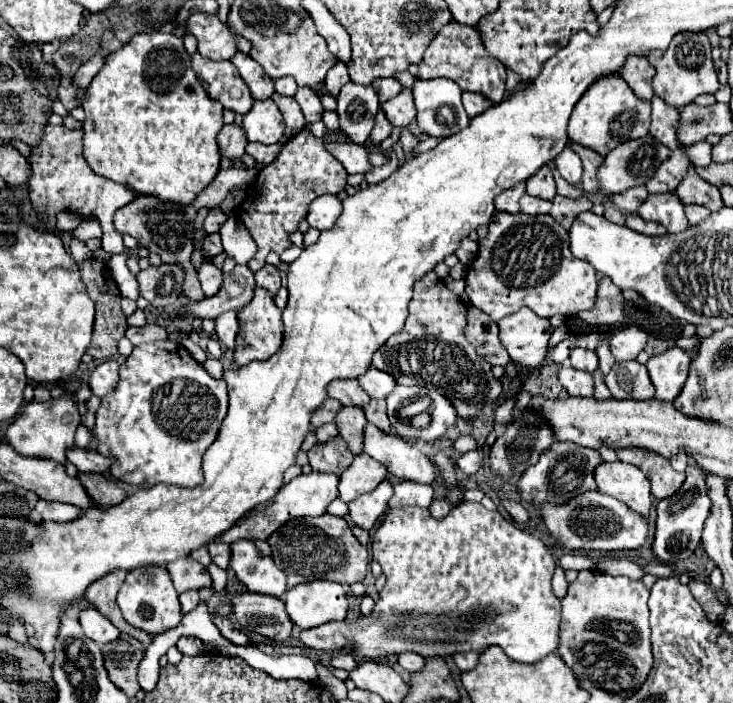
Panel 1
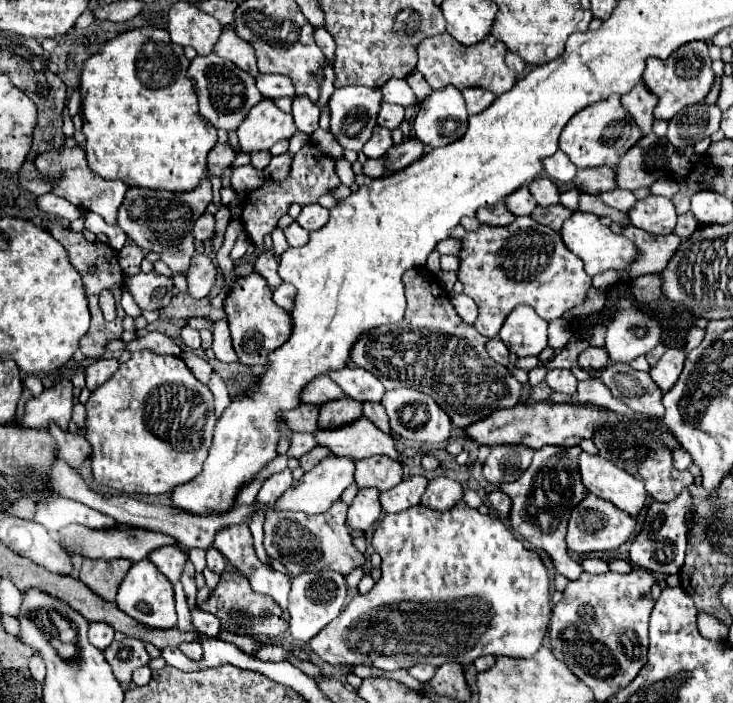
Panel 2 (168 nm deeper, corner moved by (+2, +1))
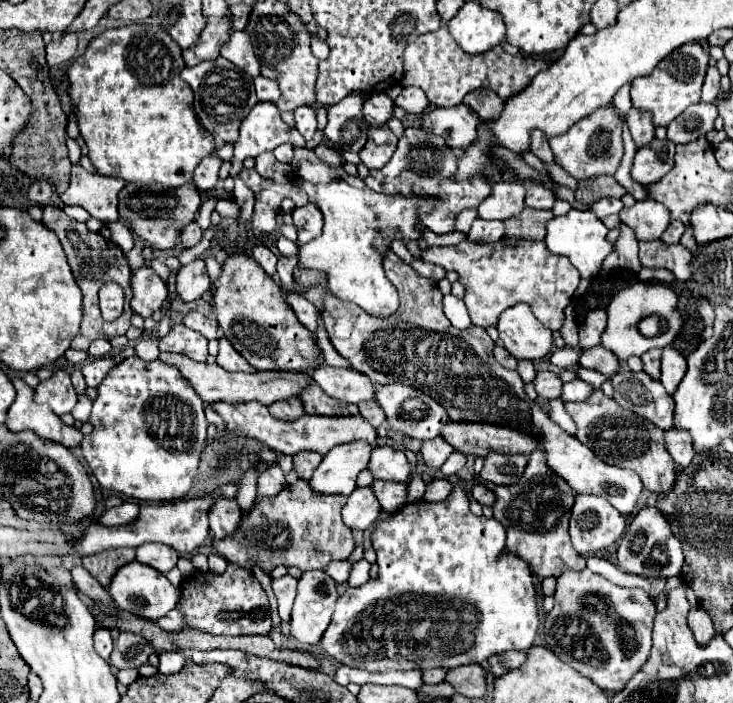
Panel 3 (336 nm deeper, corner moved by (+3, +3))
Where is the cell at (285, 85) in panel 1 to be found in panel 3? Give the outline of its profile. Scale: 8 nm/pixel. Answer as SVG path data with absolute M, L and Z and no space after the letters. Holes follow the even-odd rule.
M258 75L258 77L254 79L254 87L256 87L256 93L258 93L258 99L260 99L260 101L270 101L270 103L274 103L274 101L278 101L280 95L282 95L278 83L274 83L274 79L266 79L266 77L262 77L262 75Z

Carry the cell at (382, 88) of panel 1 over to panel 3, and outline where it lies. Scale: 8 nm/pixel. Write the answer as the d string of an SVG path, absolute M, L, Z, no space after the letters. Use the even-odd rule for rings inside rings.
M402 87L400 95L394 99L396 107L402 107L406 113L424 113L428 107L428 99L422 89L418 87Z

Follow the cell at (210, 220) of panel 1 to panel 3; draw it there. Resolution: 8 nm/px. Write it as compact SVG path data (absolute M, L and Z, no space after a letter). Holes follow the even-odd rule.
M192 221L190 225L186 225L184 229L182 229L182 233L180 233L180 239L182 239L182 245L184 247L194 247L194 245L198 245L200 241L202 241L202 229L200 229L200 225L196 223L196 221Z

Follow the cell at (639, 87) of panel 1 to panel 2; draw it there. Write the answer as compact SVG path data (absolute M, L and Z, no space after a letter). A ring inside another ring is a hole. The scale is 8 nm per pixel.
M637 83L629 93L621 97L621 101L627 113L633 117L633 121L639 125L639 129L643 129L643 135L651 133L651 125L655 121L653 109L657 105L657 97L649 93L643 83Z

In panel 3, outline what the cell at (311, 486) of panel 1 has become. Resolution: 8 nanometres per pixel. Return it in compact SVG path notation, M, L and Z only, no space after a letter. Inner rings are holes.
M368 443L338 445L324 455L322 463L308 481L316 495L350 495L356 489L356 477L370 461Z

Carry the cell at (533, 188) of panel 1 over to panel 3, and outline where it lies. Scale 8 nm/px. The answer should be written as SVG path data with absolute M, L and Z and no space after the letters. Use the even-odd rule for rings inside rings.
M526 183L526 205L534 209L552 209L556 195L542 183Z

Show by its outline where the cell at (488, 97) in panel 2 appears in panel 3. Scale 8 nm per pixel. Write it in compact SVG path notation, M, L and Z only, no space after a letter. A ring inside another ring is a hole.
M474 89L464 97L464 103L472 107L480 119L494 119L498 117L498 111L502 111L504 99L490 89Z

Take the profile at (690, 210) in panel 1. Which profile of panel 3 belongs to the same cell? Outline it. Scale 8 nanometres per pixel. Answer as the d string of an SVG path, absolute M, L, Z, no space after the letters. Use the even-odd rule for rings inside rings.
M672 221L672 223L668 225L668 229L662 233L662 241L666 241L666 243L678 243L684 231L686 231L686 225L684 225L684 223Z

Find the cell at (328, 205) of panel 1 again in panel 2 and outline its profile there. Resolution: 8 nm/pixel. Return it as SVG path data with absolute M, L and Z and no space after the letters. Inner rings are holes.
M311 203L301 209L301 215L295 221L307 231L317 231L327 223L327 219L329 219L329 211L323 209L319 203Z

